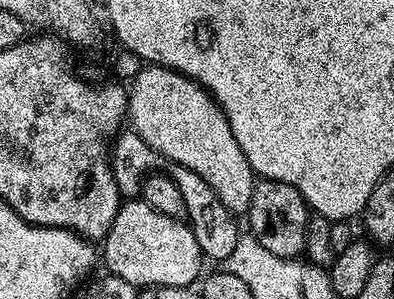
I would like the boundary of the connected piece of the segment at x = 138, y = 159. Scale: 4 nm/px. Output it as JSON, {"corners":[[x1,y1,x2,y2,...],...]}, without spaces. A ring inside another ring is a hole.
{"corners":[[131,128,121,129,116,135,110,147,110,157,114,180,121,199,139,199,140,186,148,175,157,172,165,174,167,178,174,180,174,184,178,184,182,197,186,200,188,213,186,221,194,232,194,240,198,240,201,255,205,259,213,258,216,264,222,264,228,259,230,252,234,252,234,244,238,244,242,233,241,227,236,227,237,215,231,214,226,204,218,200,218,192,214,192,214,188,210,188,210,184,206,184,206,180,202,180,198,172,190,172,190,168,182,168,182,164,171,162,169,158,150,148,150,144,146,144,146,140,142,140,142,136]]}

